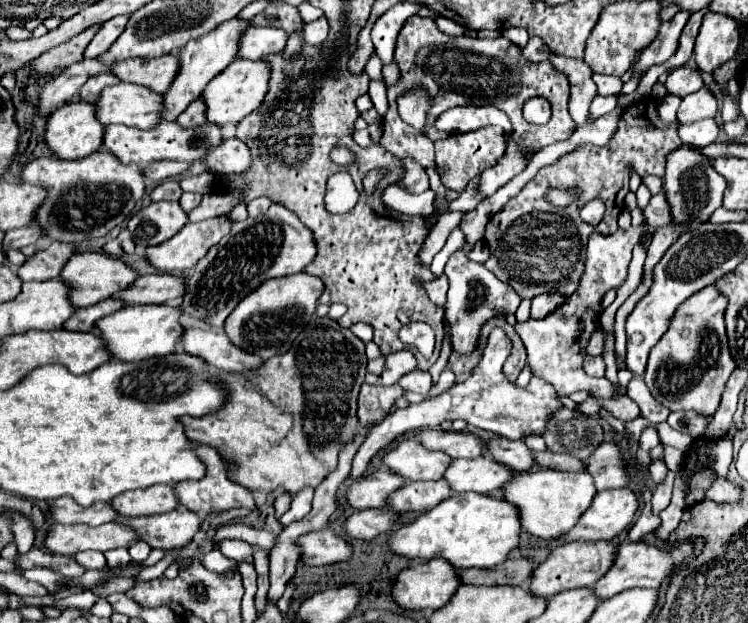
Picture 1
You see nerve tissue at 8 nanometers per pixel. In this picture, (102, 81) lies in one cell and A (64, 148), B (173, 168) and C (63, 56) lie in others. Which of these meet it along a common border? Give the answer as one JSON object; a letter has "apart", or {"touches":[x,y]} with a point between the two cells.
{"A":{"touches":[88,101]},"B":"apart","C":"apart"}

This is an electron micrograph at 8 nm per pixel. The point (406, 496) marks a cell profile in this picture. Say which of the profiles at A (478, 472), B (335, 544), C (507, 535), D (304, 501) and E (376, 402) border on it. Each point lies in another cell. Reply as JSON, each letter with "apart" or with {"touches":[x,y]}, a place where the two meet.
{"A":{"touches":[448,484]},"B":"apart","C":{"touches":[438,503]},"D":"apart","E":"apart"}

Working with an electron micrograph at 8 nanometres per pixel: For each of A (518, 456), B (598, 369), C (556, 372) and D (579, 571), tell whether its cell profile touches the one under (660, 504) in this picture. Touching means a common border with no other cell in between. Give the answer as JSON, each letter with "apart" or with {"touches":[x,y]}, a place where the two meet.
{"A":"apart","B":"apart","C":"apart","D":"apart"}

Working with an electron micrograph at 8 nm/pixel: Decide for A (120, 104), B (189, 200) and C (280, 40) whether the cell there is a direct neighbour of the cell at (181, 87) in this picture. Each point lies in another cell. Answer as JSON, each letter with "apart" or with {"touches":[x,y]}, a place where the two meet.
{"A":{"touches":[163,107]},"B":"apart","C":{"touches":[239,41]}}

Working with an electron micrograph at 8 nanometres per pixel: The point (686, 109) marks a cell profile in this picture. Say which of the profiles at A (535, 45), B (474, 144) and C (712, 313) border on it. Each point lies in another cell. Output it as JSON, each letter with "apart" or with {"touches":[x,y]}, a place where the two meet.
{"A":"apart","B":"apart","C":"apart"}

